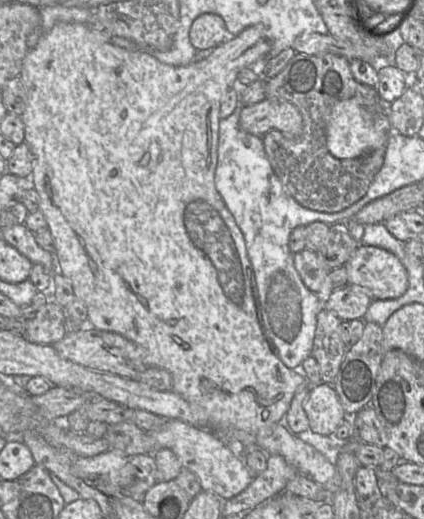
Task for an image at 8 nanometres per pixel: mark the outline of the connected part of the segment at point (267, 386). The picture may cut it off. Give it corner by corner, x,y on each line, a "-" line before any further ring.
58,22
27,52
19,74
26,93
26,108
20,115
25,129
24,142
34,155
30,185
38,194
39,209
54,239
56,272
68,279
75,297
85,304
88,325
118,333
141,345
145,351
146,367
167,370
172,376
172,391
189,402
199,415
205,415
207,429
214,430
216,434
227,434
230,429
237,429
256,436
263,427
278,424
281,417
286,415
299,386
307,381
301,368
294,371
283,364
260,321
256,306
257,286
243,233
215,187
221,100
230,88
238,87
238,73
243,68
257,66
260,71
270,48
266,30
263,26
254,25
236,36
230,36
201,61
186,66
172,66
160,62
149,53
115,46
91,32
85,24

